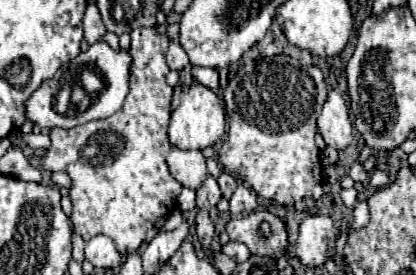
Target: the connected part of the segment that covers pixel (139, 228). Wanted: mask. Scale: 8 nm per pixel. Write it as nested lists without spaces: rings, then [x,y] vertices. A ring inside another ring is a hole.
[[[136,28],[130,32],[132,44],[128,54],[132,56],[130,64],[130,92],[124,100],[124,106],[104,120],[92,120],[82,126],[62,130],[52,128],[50,138],[52,144],[44,156],[40,156],[40,166],[48,172],[66,172],[72,180],[68,196],[72,200],[72,228],[78,232],[86,242],[92,236],[104,234],[114,240],[118,252],[122,256],[134,254],[140,250],[142,242],[146,240],[146,232],[163,216],[170,213],[176,206],[176,199],[182,186],[172,178],[166,166],[166,154],[170,148],[168,140],[168,118],[170,118],[170,102],[172,102],[172,88],[166,84],[168,64],[166,64],[166,50],[170,46],[168,34],[156,32],[156,28]]]

